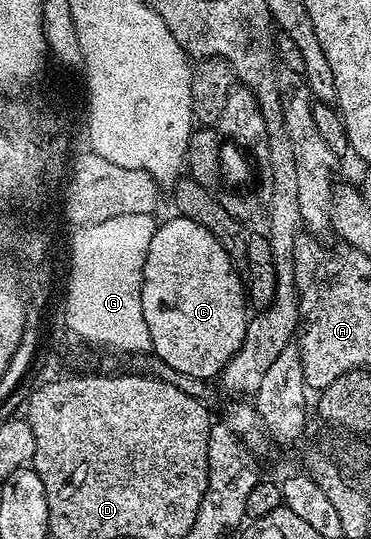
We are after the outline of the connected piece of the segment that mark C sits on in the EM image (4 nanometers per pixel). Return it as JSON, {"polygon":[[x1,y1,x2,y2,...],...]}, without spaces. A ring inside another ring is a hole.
{"polygon":[[173,216,169,222,161,221,157,225,156,231,153,232,152,240,150,242,148,256,144,264,144,281,141,284,141,302,142,310,145,312,145,320,148,325,149,336,152,338,152,350,155,357,170,366,190,376,198,376,199,378,206,378,209,380,215,379,223,370,224,365,230,361,234,356,234,352,238,352,238,348,242,344,242,340,246,336,246,328,248,327,248,320,250,317,249,307,246,305,246,295,244,292,244,284,241,275,232,267,232,258,228,254,223,242,216,238,204,226,199,226,194,220,189,218,181,218]]}

